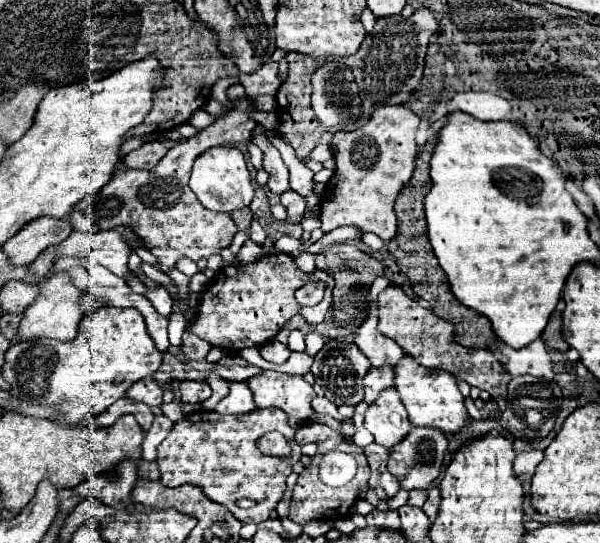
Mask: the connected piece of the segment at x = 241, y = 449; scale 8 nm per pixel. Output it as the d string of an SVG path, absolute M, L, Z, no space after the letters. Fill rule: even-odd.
M277 408L255 410L247 420L235 420L235 416L223 416L217 412L195 412L187 414L183 420L175 422L169 436L157 446L157 464L161 472L161 484L167 488L177 488L183 484L195 484L201 492L223 504L239 522L259 524L269 518L269 512L277 506L283 496L283 486L292 466L297 462L297 444L293 442L295 430L287 424L287 414ZM277 430L285 436L291 446L287 458L275 458L261 454L257 440L263 432ZM239 498L253 498L257 504L249 510L237 506Z

